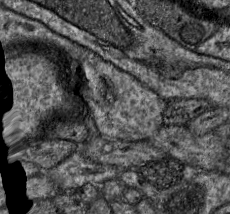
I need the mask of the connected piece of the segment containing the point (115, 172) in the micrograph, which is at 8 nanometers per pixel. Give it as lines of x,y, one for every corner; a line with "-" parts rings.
79,146
78,150
76,150
55,167
45,171
45,173
57,183
60,192
73,192
74,190
79,189
88,183
101,186
107,180
119,179
122,170
124,169
120,169
114,165
100,164
91,161
84,156

